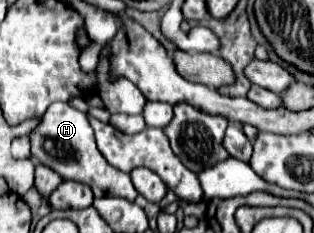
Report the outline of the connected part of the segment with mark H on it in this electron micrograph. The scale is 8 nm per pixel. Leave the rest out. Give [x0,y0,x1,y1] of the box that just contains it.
[28,102,138,202]

